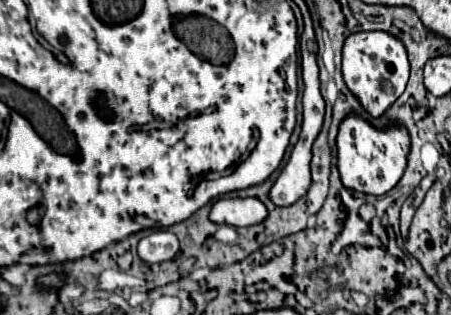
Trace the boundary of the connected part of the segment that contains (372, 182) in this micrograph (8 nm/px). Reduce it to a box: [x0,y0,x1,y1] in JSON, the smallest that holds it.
[337,113,411,195]

